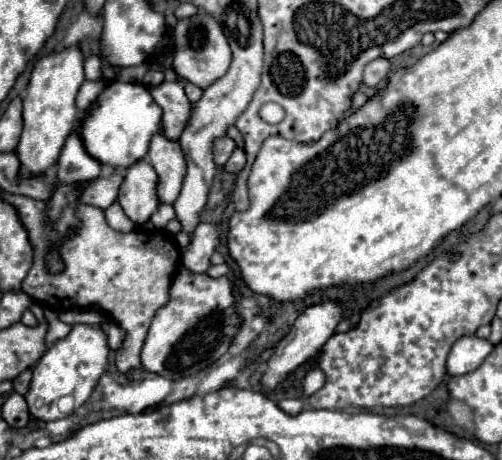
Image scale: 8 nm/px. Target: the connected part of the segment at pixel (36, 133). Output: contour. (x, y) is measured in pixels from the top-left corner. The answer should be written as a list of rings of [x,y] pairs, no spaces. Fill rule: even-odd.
[[[78,46],[44,56],[36,62],[28,84],[28,94],[24,98],[24,128],[16,146],[20,172],[24,172],[24,176],[40,176],[40,172],[46,172],[50,166],[54,166],[64,140],[72,134],[72,128],[76,128],[78,110],[74,98],[78,94],[78,88],[86,80],[82,64],[84,56]]]

